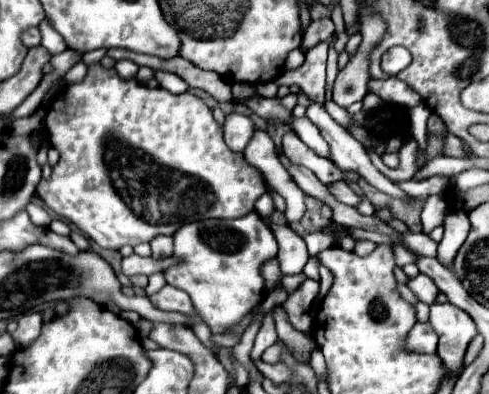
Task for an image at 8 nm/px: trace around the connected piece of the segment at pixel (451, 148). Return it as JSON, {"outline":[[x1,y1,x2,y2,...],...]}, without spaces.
{"outline":[[447,133,447,137,443,139,443,153,449,157,473,157,471,153,465,151,463,141,451,133]]}

